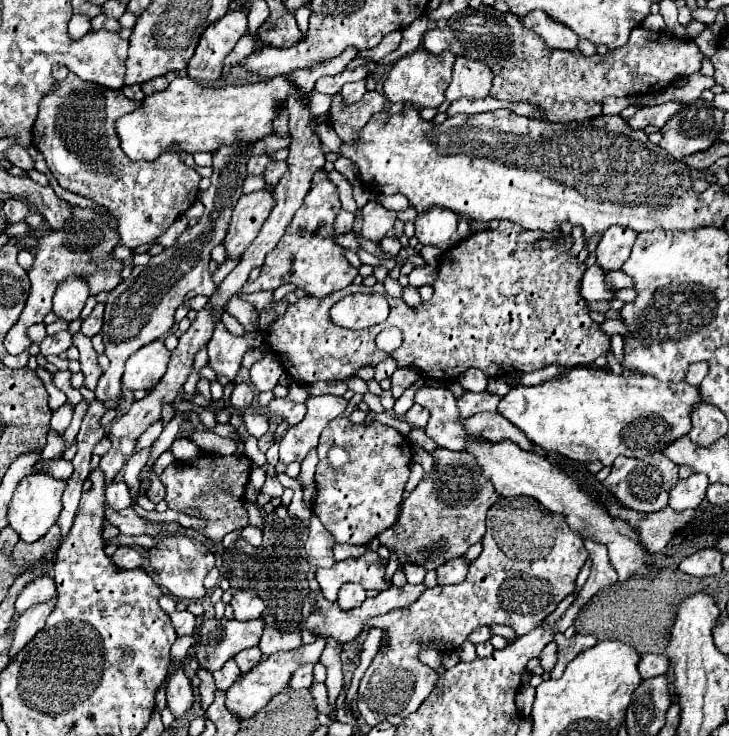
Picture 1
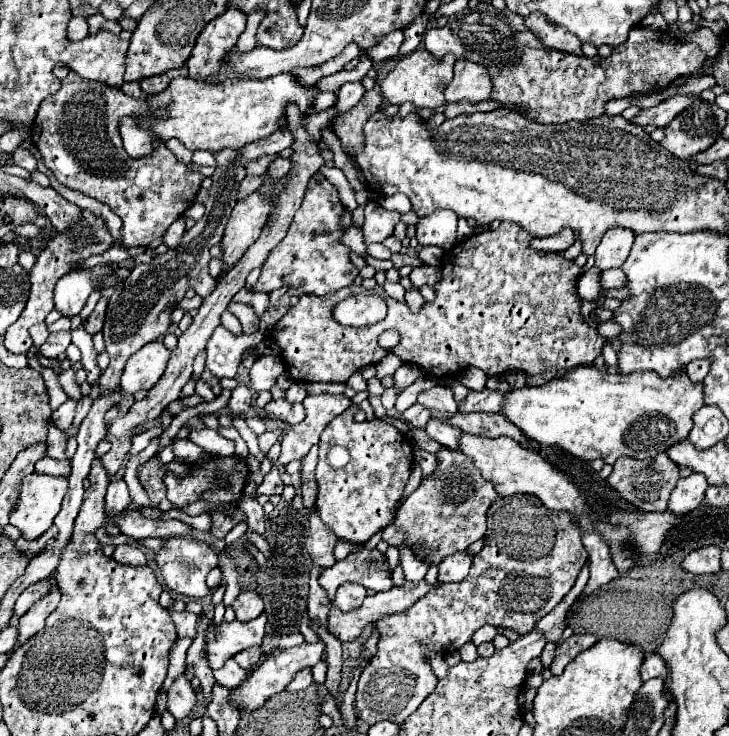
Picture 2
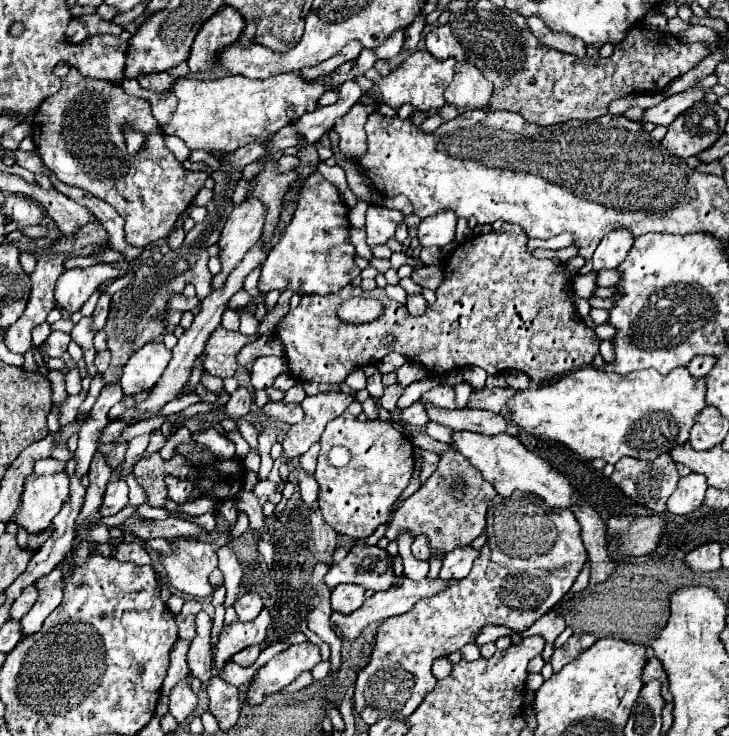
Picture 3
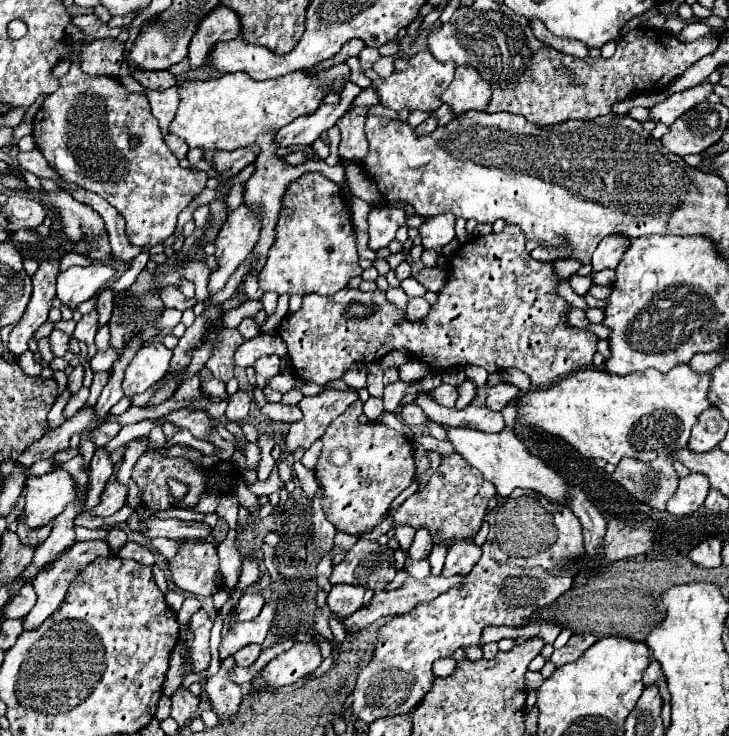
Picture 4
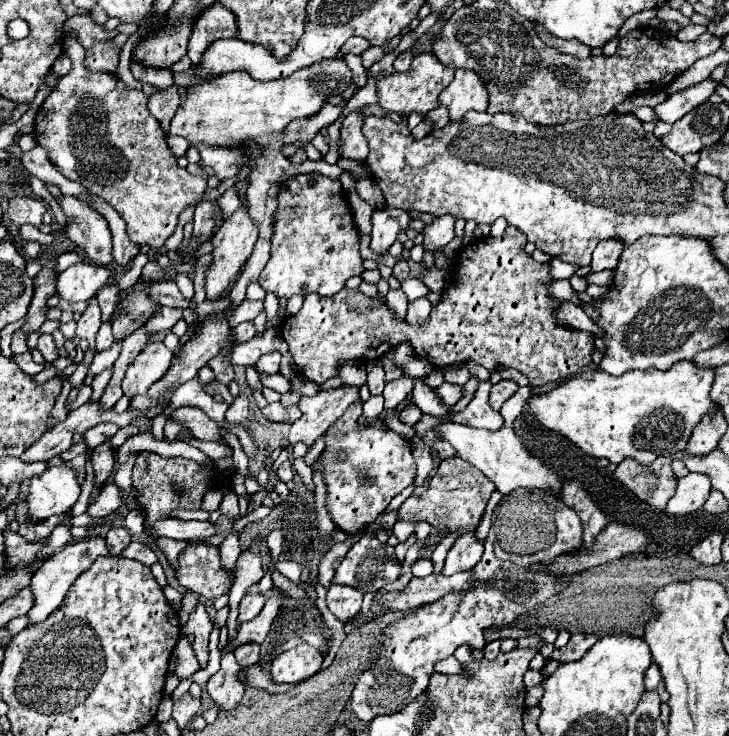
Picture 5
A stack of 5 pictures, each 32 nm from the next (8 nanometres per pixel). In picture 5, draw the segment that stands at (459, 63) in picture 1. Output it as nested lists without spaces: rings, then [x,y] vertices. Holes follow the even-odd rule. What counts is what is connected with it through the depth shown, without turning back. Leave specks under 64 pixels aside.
[[[458,68],[450,86],[440,94],[440,104],[450,110],[450,120],[460,120],[466,112],[484,112],[488,106],[488,90],[474,70]]]

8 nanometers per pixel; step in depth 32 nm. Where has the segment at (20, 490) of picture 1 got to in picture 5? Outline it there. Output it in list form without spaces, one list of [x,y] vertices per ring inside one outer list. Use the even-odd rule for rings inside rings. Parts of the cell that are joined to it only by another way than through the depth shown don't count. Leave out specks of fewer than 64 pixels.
[[[64,464],[30,478],[26,496],[30,522],[44,522],[54,514],[64,514],[76,504],[78,496],[80,482],[76,480],[76,472]]]

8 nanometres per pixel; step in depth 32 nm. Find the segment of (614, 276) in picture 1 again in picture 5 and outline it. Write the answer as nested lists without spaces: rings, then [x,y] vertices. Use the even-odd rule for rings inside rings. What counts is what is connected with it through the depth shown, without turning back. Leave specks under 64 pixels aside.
[[[602,270],[602,272],[592,272],[586,276],[590,284],[598,284],[598,286],[610,286],[612,278],[614,278],[614,270]]]

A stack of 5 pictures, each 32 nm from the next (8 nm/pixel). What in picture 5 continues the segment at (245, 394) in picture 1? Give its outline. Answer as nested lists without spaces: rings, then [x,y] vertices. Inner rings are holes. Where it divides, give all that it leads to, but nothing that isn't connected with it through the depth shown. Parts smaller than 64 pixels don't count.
[[[240,394],[240,396],[236,396],[234,400],[232,400],[232,404],[228,406],[228,410],[226,410],[226,422],[228,424],[242,424],[242,422],[246,422],[246,416],[248,416],[248,398],[244,396],[244,394]]]

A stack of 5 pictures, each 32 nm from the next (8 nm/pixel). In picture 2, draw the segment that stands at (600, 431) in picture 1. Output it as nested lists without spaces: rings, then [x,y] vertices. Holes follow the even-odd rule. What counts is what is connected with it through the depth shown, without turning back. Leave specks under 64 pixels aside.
[[[580,366],[542,386],[512,390],[500,412],[530,440],[586,462],[602,458],[604,464],[614,464],[620,456],[652,458],[684,440],[692,428],[692,414],[704,406],[702,396],[702,384],[690,382],[686,372],[660,380],[654,372],[616,374]]]

